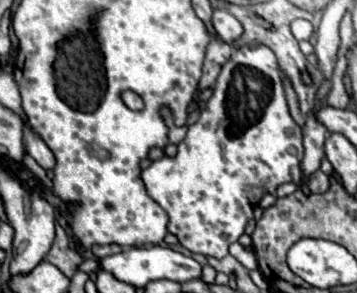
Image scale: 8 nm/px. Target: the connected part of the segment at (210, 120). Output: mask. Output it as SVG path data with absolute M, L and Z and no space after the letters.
M242 46L238 48L230 58L228 62L222 66L222 72L214 84L214 94L212 98L206 102L204 110L200 112L198 120L188 128L188 134L186 138L178 144L178 152L176 156L162 156L160 160L154 160L146 170L142 170L140 174L140 180L144 182L146 186L146 192L148 196L168 214L168 232L174 234L178 238L178 242L190 250L190 252L198 252L198 254L204 254L204 256L214 256L214 258L224 258L228 256L228 246L232 242L236 242L240 238L240 234L244 232L244 226L246 222L252 218L252 210L254 206L262 200L262 196L266 192L276 192L276 188L284 182L300 182L300 160L304 156L304 146L302 146L302 130L293 120L289 106L286 101L286 94L284 84L281 79L281 72L274 53L266 46L258 46L258 48L248 48L248 46Z

